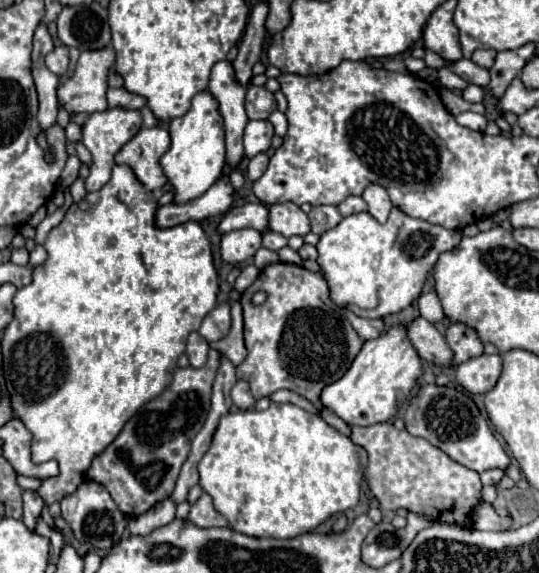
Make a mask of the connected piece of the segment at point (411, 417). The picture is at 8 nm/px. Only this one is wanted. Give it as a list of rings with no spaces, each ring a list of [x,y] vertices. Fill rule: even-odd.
[[[422,385],[416,397],[410,399],[404,421],[406,421],[406,431],[410,435],[430,441],[434,447],[442,449],[450,459],[454,459],[456,463],[476,473],[482,473],[488,469],[506,471],[510,467],[510,457],[506,455],[506,451],[490,431],[476,403],[456,387]]]

